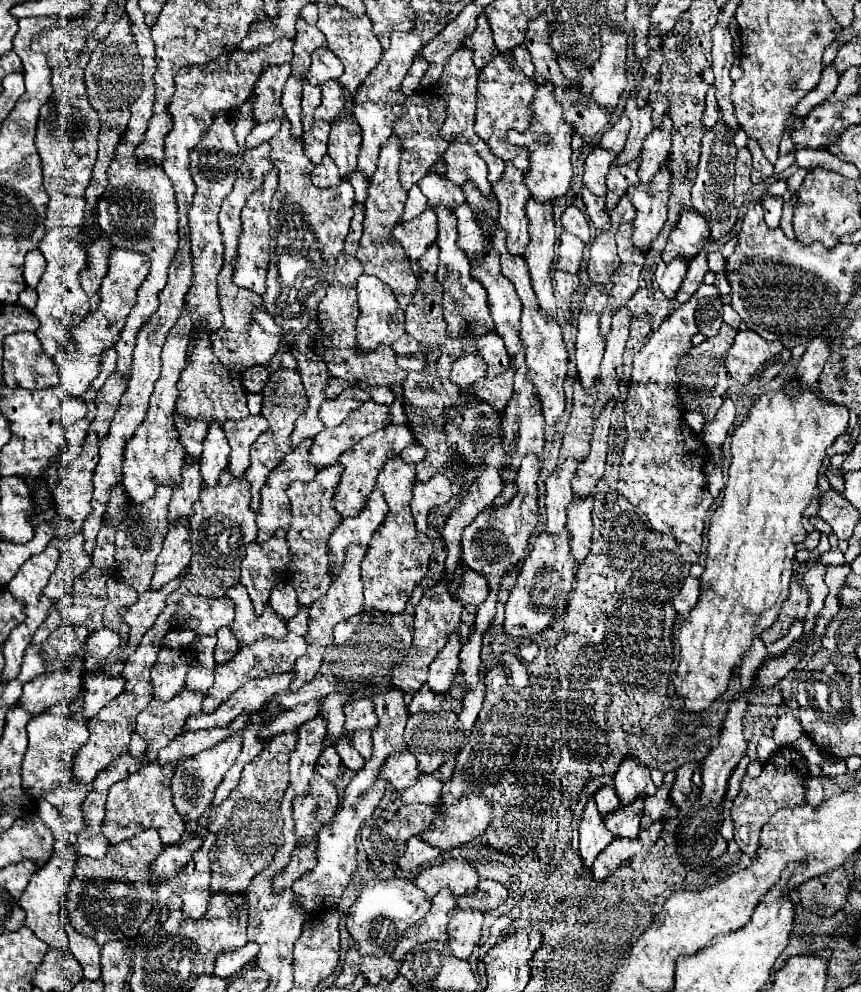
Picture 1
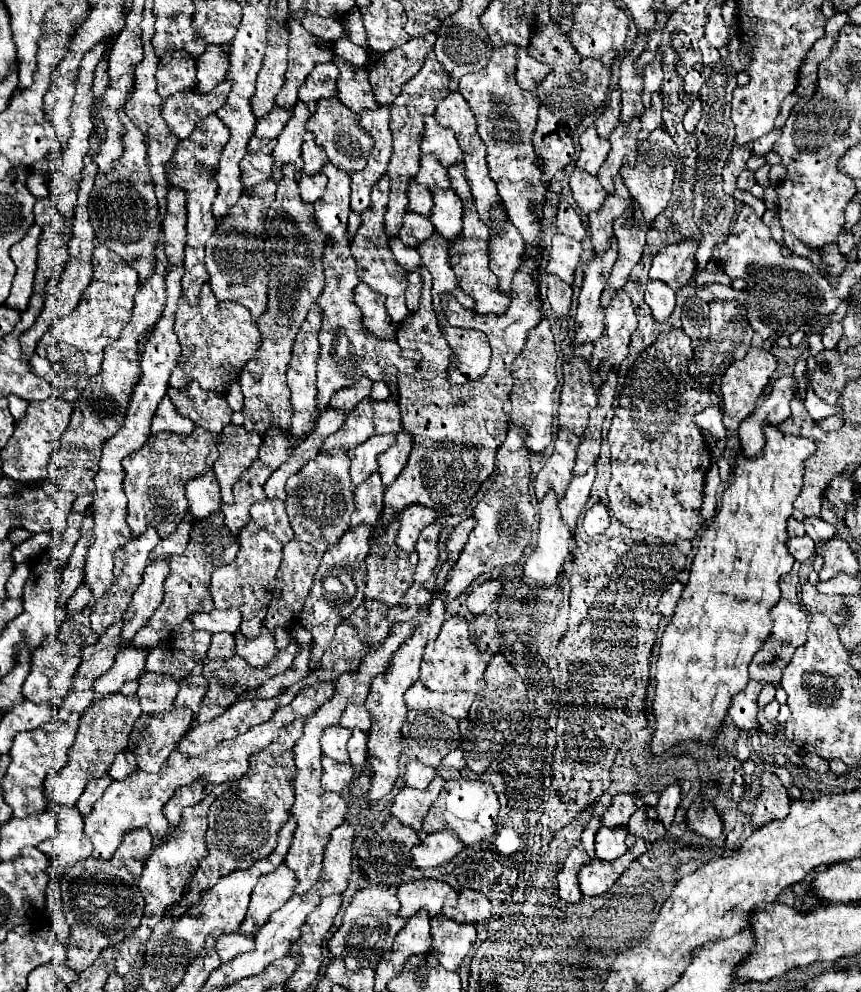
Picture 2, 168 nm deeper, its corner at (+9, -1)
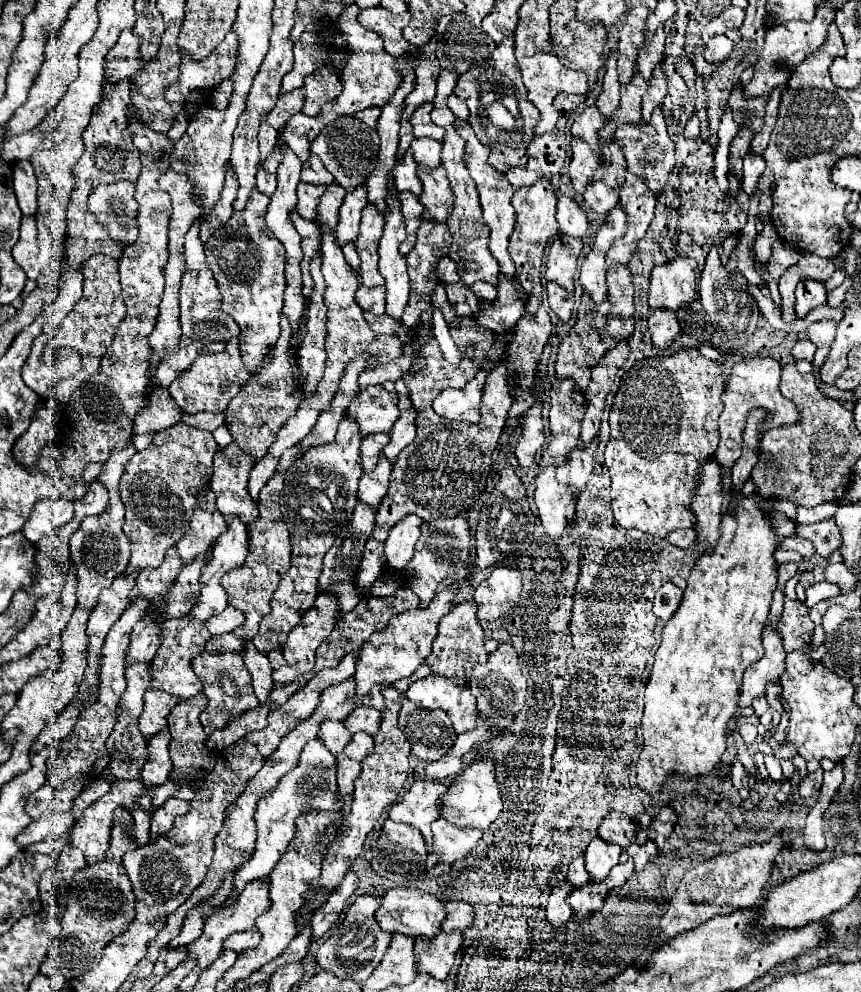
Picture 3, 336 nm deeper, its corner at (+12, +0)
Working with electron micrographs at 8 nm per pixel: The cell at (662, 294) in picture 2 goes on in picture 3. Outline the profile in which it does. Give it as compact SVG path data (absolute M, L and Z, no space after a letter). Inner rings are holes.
M657 308L657 312L649 310L649 330L651 330L653 346L661 350L669 348L681 334L677 316L673 312L661 312L661 308Z

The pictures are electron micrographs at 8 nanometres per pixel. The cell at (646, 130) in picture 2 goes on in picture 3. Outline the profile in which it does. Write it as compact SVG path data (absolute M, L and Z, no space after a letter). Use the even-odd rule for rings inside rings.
M657 66L653 70L653 76L649 78L649 90L643 96L643 120L649 120L653 108L661 104L665 94L667 94L667 78L665 78L665 72Z

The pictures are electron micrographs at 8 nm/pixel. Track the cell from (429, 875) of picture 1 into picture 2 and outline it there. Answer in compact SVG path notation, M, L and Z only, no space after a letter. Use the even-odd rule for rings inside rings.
M420 879L410 881L398 887L400 915L410 917L420 909L426 909L430 915L438 915L442 905L456 905L458 891L438 879Z

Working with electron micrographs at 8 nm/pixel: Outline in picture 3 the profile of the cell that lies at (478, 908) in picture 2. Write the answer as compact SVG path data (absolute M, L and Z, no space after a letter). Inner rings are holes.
M447 902L445 904L445 920L441 924L443 932L453 932L453 930L465 930L473 922L473 908L463 908L461 902Z

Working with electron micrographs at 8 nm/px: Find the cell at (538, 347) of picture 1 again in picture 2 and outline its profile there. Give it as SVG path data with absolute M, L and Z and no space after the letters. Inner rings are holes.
M546 315L540 319L540 323L534 329L530 329L524 351L514 359L512 377L514 377L514 387L510 391L510 403L512 403L510 421L516 421L516 425L524 425L528 429L530 437L526 441L526 445L530 451L534 451L534 453L544 451L552 441L554 389L558 385L556 351L554 351L550 321Z

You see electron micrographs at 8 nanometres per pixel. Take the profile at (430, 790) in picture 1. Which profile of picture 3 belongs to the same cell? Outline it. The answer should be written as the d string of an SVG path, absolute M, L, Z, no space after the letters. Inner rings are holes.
M413 782L403 800L389 808L389 818L393 822L405 822L423 832L429 832L431 822L441 816L441 796L445 792L447 786L439 782Z

